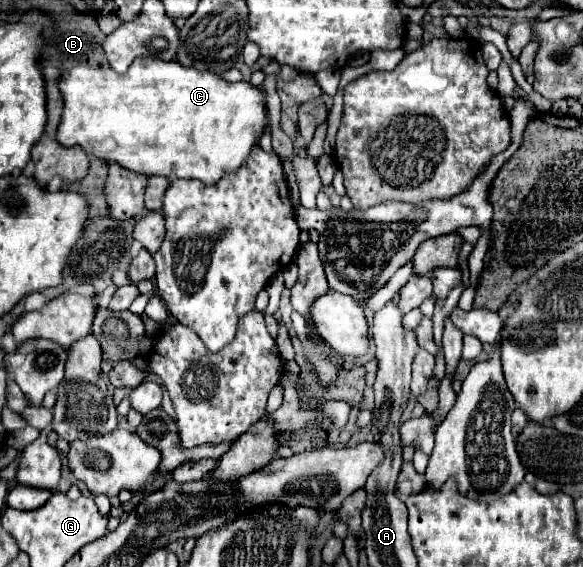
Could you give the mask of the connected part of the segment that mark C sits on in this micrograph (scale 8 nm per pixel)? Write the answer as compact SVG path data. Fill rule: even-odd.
M151 56L137 58L125 74L117 74L115 70L111 70L107 66L103 66L103 68L81 68L81 66L77 66L73 70L67 70L65 74L61 74L61 94L63 94L65 106L63 106L63 118L59 124L59 132L57 132L59 144L63 144L63 146L79 144L85 148L87 154L93 154L93 156L103 158L107 162L121 164L123 168L129 168L129 170L145 174L145 176L165 176L169 180L195 178L195 180L201 180L203 184L209 184L209 186L217 184L225 174L241 168L241 164L249 158L253 146L257 146L259 138L263 136L263 132L269 124L267 100L265 100L265 92L261 86L253 86L251 82L227 82L213 72L205 72L205 70L197 70L197 68L185 68L179 62L165 62L165 60L151 58Z

